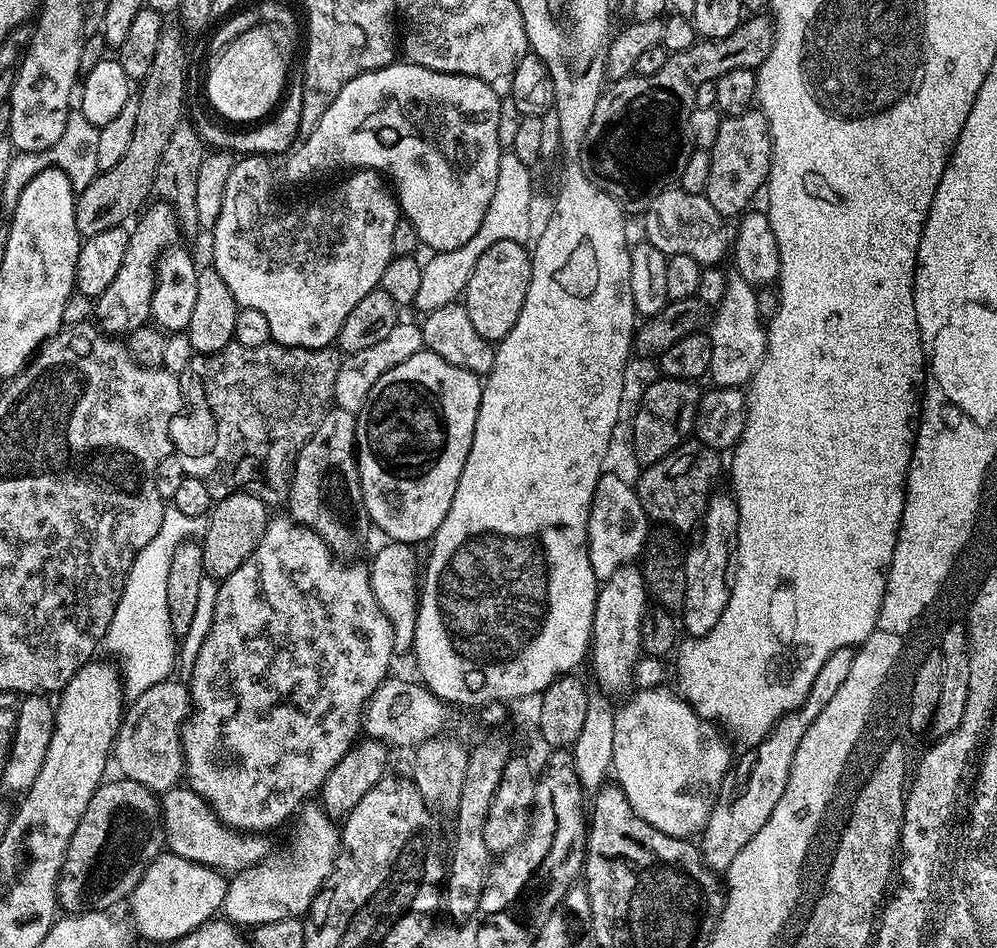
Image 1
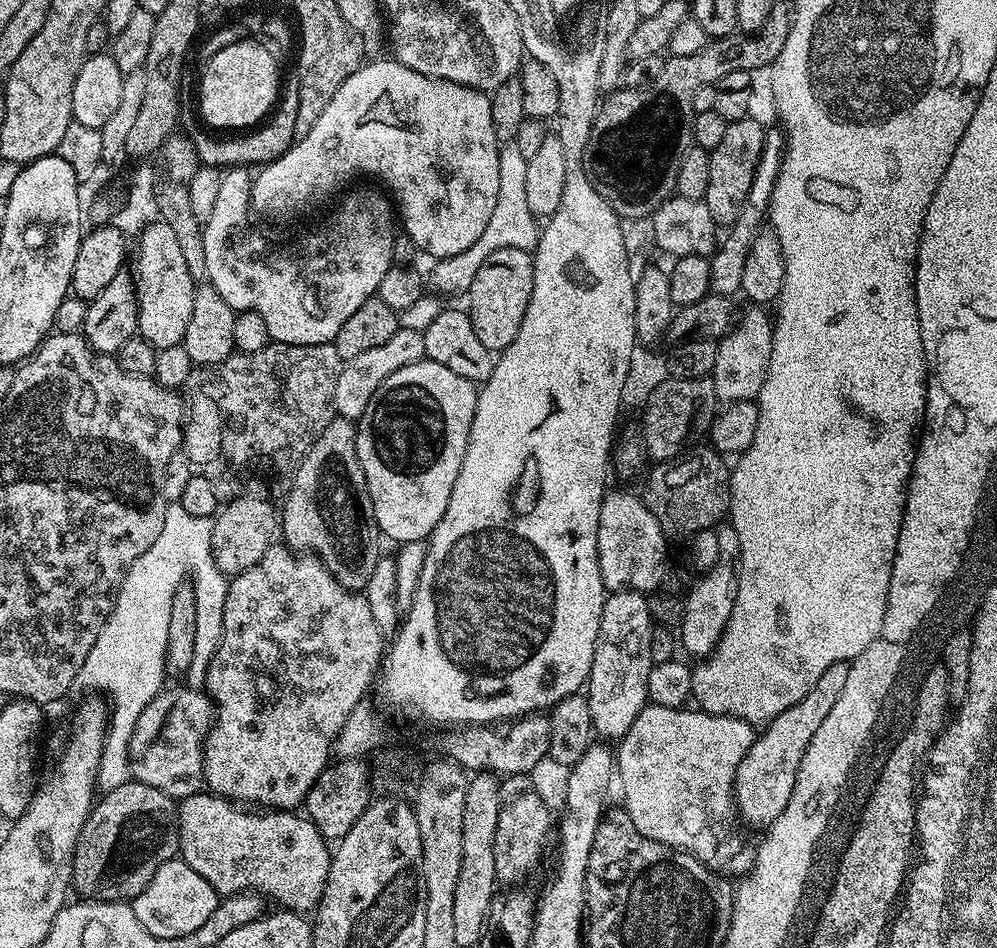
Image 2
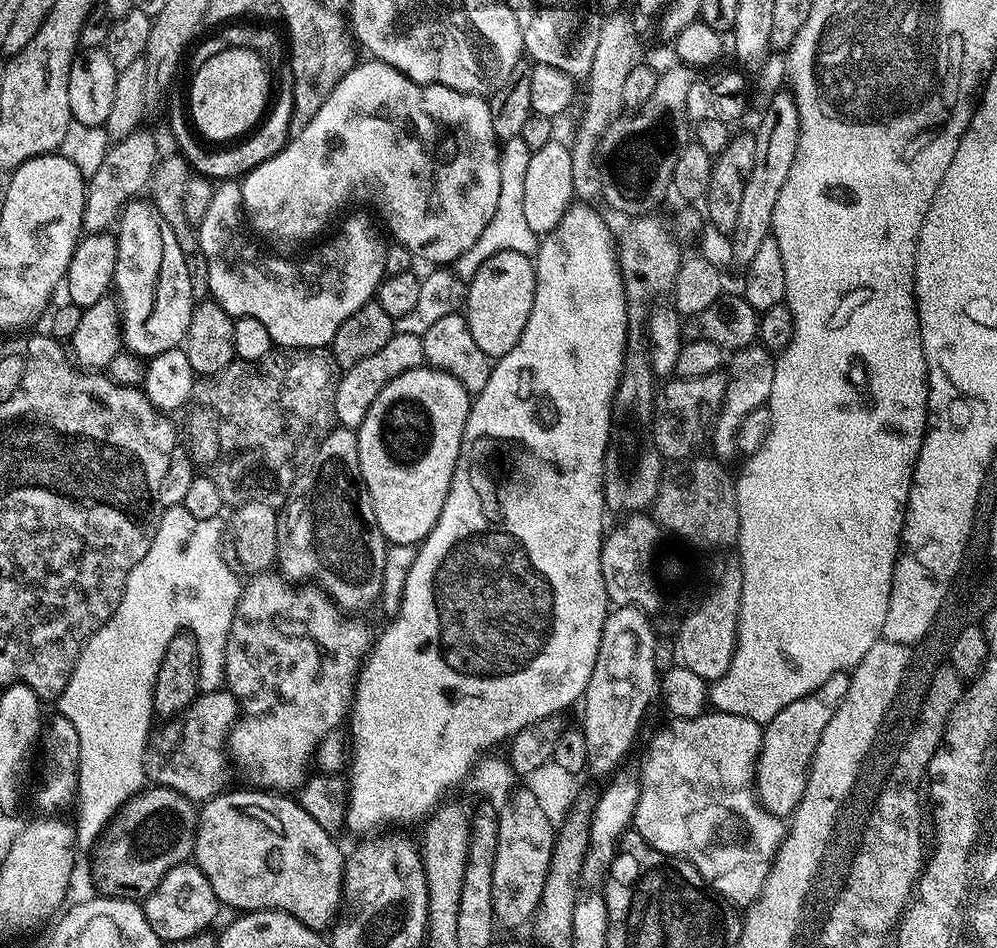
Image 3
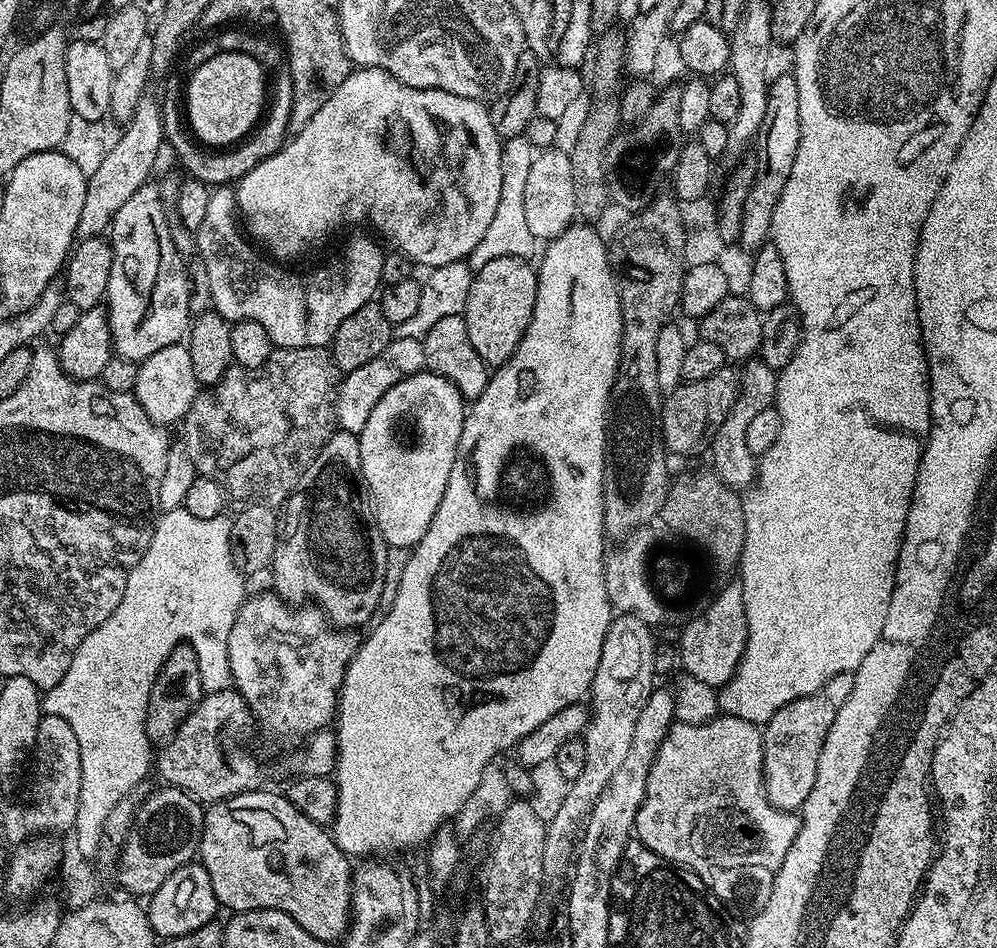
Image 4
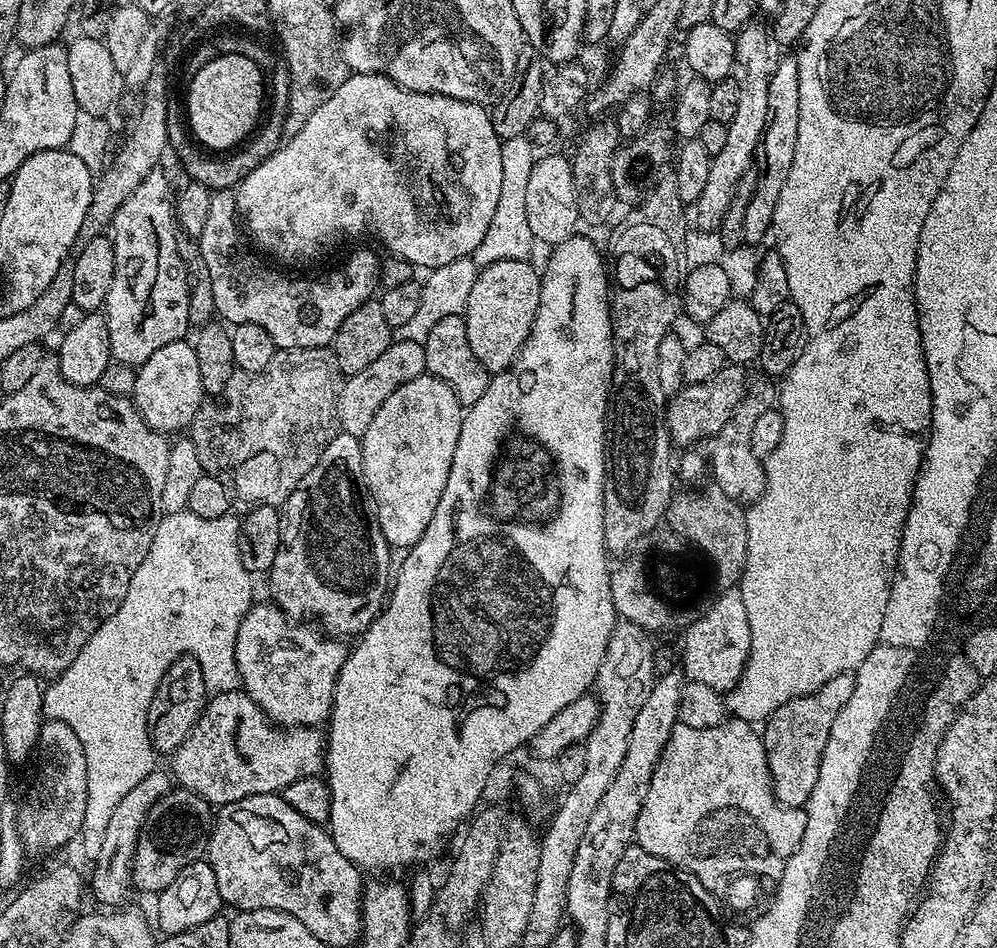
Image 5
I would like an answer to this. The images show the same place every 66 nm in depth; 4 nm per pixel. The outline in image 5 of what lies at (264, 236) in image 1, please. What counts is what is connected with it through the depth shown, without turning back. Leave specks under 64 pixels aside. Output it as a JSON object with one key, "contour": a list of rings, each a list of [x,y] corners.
{"contour":[[[232,190],[213,191],[210,202],[210,214],[206,218],[206,227],[198,238],[202,258],[210,270],[210,286],[214,286],[214,302],[221,321],[229,325],[242,322],[254,322],[254,326],[262,326],[270,338],[274,338],[277,349],[281,348],[327,348],[338,334],[338,326],[358,310],[368,300],[377,295],[380,283],[381,257],[375,256],[368,248],[360,248],[348,256],[348,261],[341,268],[320,276],[317,280],[291,280],[288,276],[296,276],[301,270],[297,260],[285,262],[284,256],[276,256],[272,248],[262,246],[262,241],[254,238],[252,225],[238,220],[236,194]]]}

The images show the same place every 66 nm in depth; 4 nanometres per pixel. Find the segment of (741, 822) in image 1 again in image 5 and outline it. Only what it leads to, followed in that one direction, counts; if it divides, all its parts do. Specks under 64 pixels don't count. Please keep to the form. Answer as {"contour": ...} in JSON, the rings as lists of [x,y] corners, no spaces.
{"contour":[[[843,672],[838,674],[838,678],[830,678],[826,686],[778,706],[778,710],[774,710],[774,714],[763,721],[766,762],[772,775],[772,789],[780,804],[788,808],[804,808],[807,805],[814,782],[818,782],[822,756],[834,726],[834,718],[838,718],[842,706],[850,702],[855,685],[855,675]]]}

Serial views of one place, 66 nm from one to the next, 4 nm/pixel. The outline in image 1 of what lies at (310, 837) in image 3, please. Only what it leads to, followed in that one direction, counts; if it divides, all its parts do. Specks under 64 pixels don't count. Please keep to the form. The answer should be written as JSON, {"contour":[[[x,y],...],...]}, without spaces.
{"contour":[[[177,786],[159,797],[160,817],[164,820],[167,851],[195,864],[205,864],[221,874],[235,874],[246,870],[270,855],[269,837],[264,834],[245,834],[228,828],[214,814],[211,806],[193,788]]]}

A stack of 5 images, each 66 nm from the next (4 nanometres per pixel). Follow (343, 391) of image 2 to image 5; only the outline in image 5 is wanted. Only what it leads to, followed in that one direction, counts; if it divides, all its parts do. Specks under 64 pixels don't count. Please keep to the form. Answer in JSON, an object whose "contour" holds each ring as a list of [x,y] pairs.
{"contour":[[[392,341],[392,345],[385,350],[375,362],[370,362],[366,370],[358,370],[358,374],[347,377],[341,383],[340,397],[336,407],[336,418],[339,431],[363,437],[365,430],[374,422],[374,414],[378,414],[378,406],[398,390],[406,382],[425,375],[426,354],[423,343],[412,341]]]}

